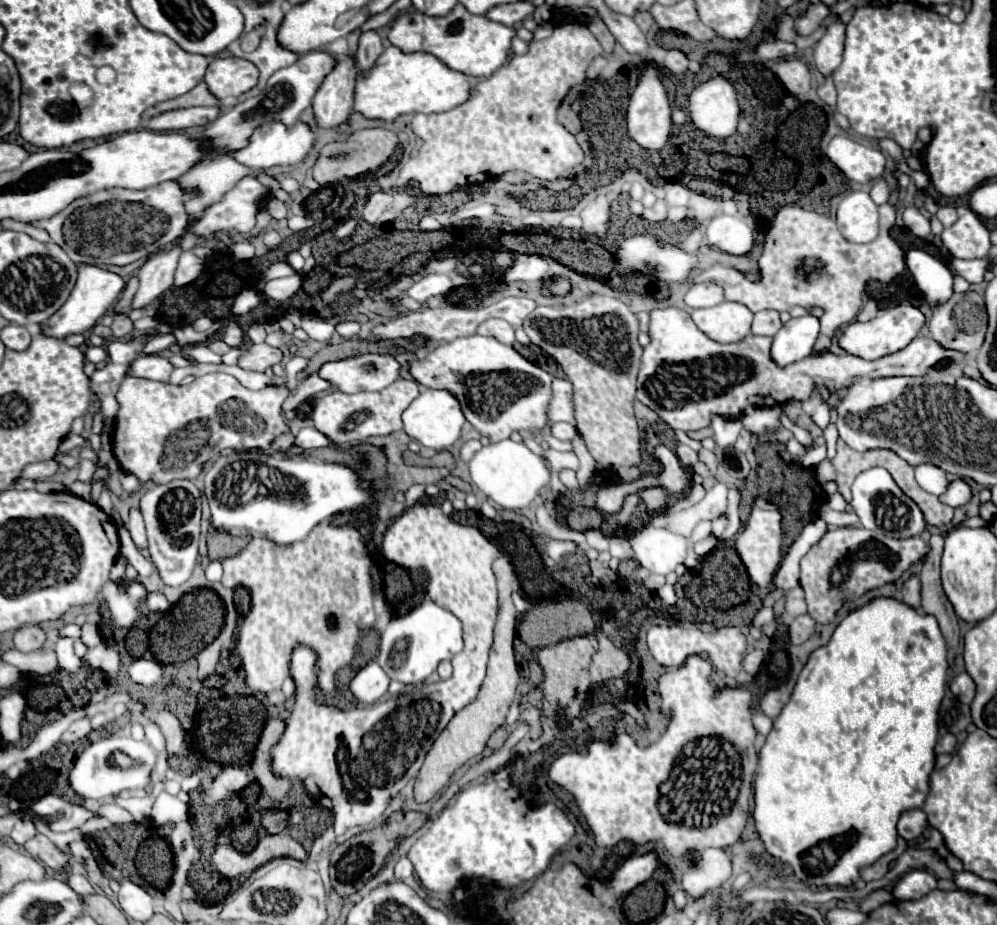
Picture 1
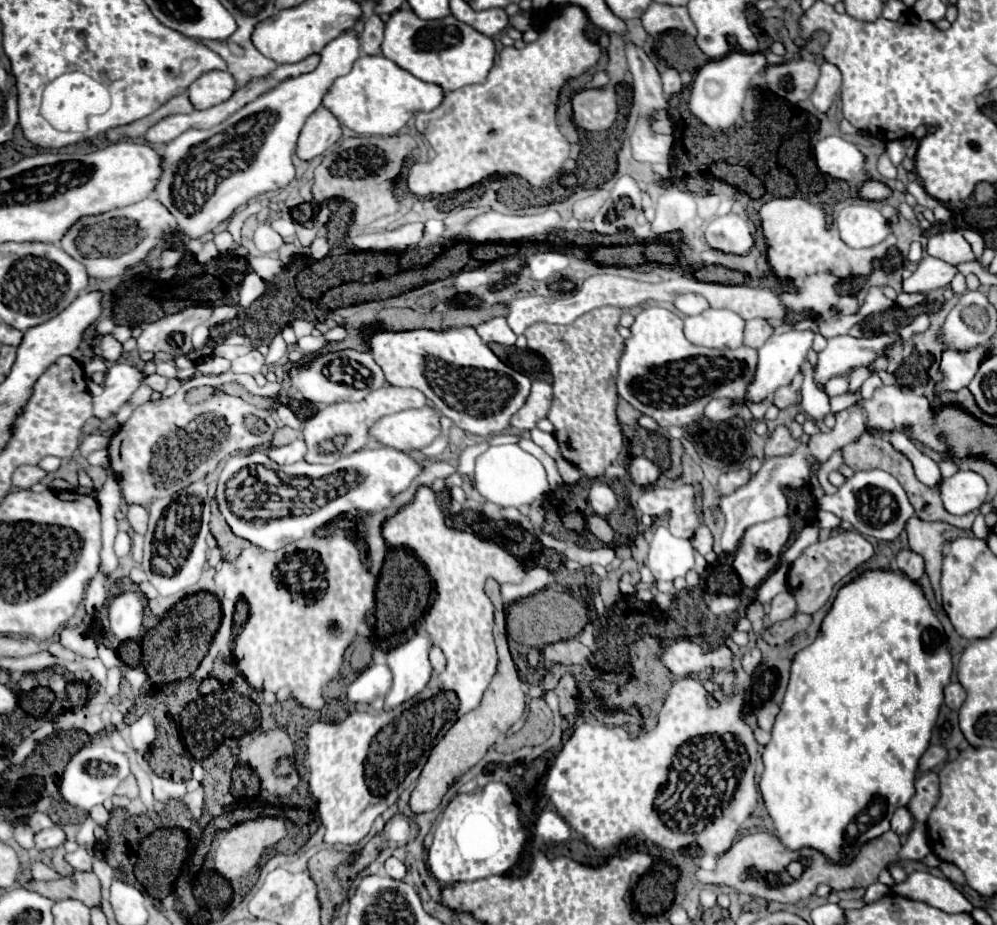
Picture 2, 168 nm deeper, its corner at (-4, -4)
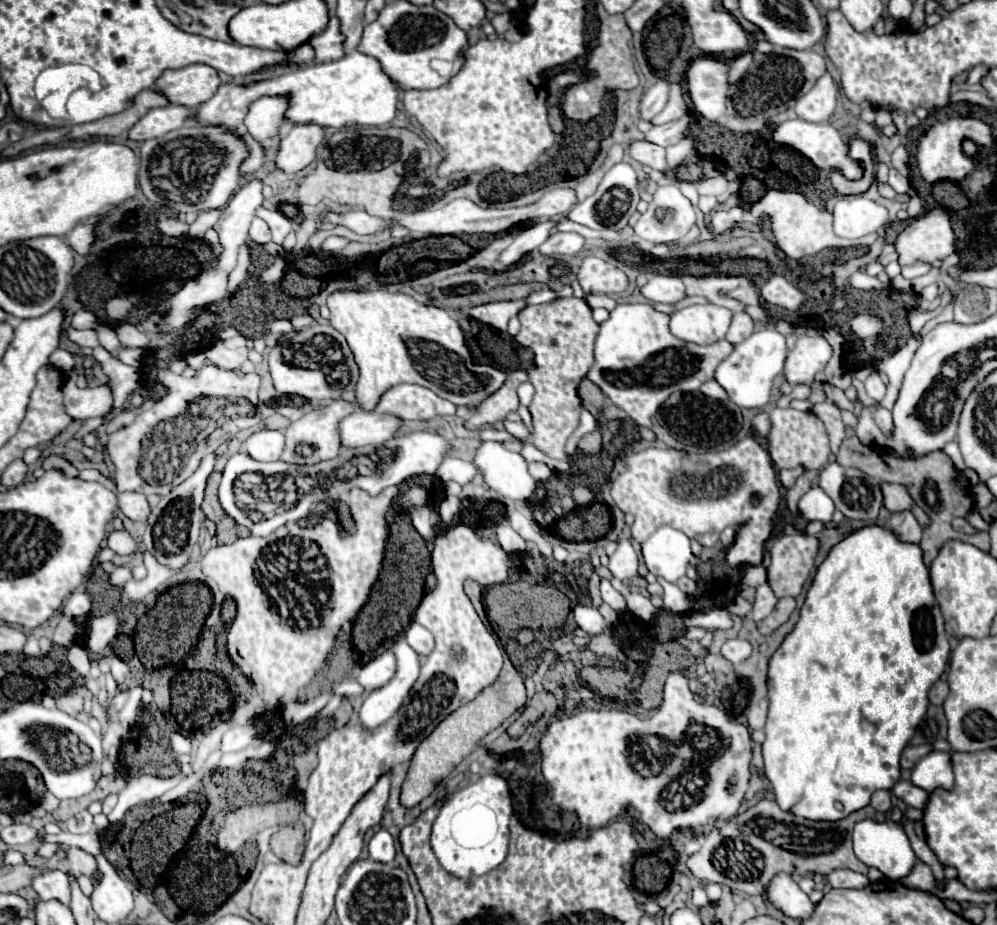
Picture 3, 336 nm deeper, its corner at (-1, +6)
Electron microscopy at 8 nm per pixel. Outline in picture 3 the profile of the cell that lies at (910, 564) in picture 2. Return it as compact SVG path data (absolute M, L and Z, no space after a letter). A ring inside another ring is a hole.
M904 511L904 513L894 513L892 519L888 521L888 529L906 543L920 543L922 539L922 527L918 525L918 521L914 519L912 513Z

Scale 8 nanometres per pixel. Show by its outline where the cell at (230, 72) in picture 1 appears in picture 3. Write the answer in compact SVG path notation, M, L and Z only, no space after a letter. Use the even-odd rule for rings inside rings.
M188 65L176 71L164 71L154 89L176 105L198 107L214 97L218 85L222 85L222 79L216 69L210 69L210 65Z

